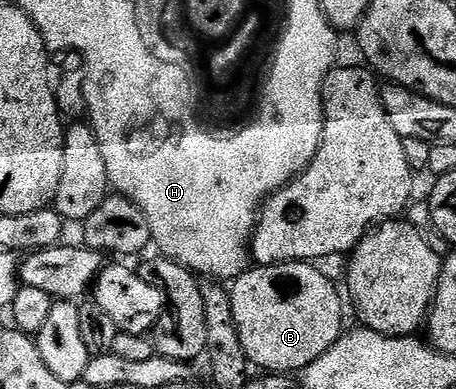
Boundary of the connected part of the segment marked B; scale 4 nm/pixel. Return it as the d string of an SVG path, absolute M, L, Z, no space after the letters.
M311 262L248 267L235 277L229 291L241 346L248 361L263 368L259 370L264 373L302 373L345 331L344 297L335 283L319 274Z

